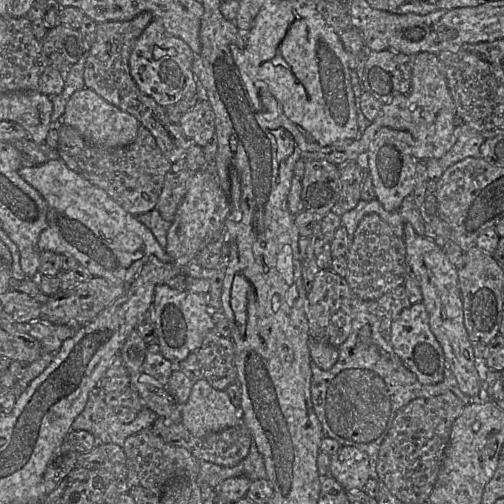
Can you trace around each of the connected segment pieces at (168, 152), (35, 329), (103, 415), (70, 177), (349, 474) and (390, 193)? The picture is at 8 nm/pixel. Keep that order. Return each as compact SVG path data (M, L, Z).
M142 12L128 21L97 23L96 38L85 62L84 84L109 103L134 116L141 126L151 132L167 159L174 163L186 157L193 142L184 135L179 124L168 119L164 107L139 89L129 68L129 58L134 44L152 19L151 13Z
M46 320L17 323L15 327L37 339L43 352L58 352L63 342L75 334L78 327L53 324Z
M105 390L91 391L83 411L76 417L72 430L86 430L92 433L98 443L115 443L124 446L128 437L144 429L150 429L159 417L154 411L144 407L134 421L126 424L117 416L114 408L105 402Z
M61 158L51 159L43 164L25 164L19 169L19 175L39 192L47 205L47 225L38 239L40 251L72 255L93 277L124 283L131 283L151 257L156 257L163 262L171 261L171 257L150 229L137 217L127 212L103 189L71 170Z
M340 446L330 456L329 472L345 491L363 490L370 478L368 455L353 446Z
M382 127L376 133L366 153L376 199L387 211L398 211L404 199L413 193L418 160L413 156L413 145L414 139L408 131Z

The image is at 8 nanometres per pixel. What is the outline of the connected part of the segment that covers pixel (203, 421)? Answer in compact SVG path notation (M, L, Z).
M205 378L194 382L191 395L181 406L181 412L181 422L197 437L232 427L240 419L227 392L215 389Z

